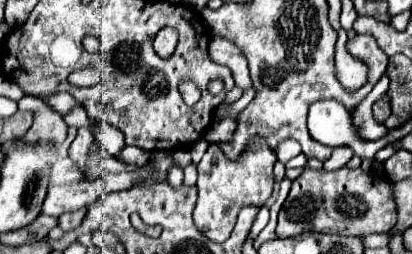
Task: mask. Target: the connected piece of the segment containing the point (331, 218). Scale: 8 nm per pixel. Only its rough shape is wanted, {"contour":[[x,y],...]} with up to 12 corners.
{"contour":[[304,168],[276,238],[396,224],[388,176]]}

